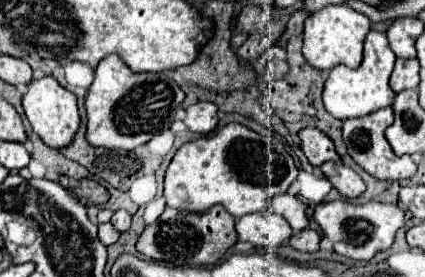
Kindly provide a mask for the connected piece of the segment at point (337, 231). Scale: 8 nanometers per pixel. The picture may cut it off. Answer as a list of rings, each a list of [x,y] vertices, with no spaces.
[[[338,199],[330,203],[320,203],[314,209],[314,221],[320,225],[322,233],[332,241],[334,251],[354,261],[368,261],[376,253],[386,251],[394,243],[394,235],[404,227],[404,211],[394,203],[364,203],[354,205],[350,201]]]

